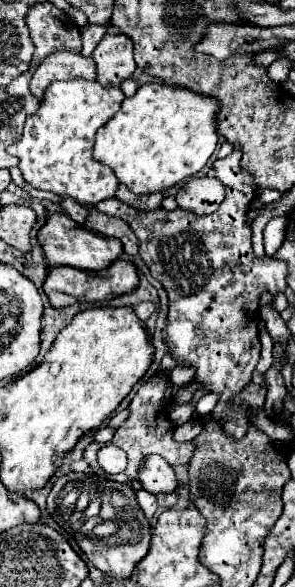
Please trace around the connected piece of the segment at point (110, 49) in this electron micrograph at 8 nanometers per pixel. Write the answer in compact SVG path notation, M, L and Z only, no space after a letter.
M105 34L93 52L97 64L97 80L103 86L121 84L135 72L133 42L125 34Z

